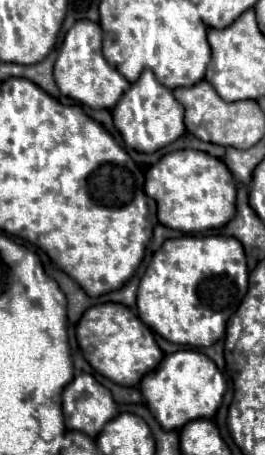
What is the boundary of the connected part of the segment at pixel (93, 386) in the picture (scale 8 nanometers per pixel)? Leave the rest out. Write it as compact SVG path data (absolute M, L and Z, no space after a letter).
M79 373L63 389L63 415L67 429L83 431L95 439L103 425L117 415L117 405L111 391L93 375Z

